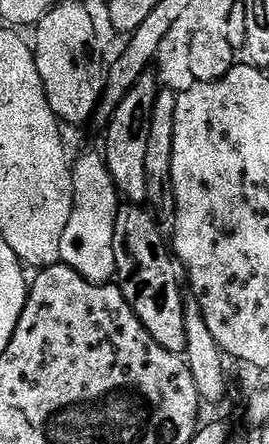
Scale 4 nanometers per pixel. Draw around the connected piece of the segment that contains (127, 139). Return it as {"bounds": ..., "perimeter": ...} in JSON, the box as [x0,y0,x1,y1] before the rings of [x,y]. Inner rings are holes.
{"bounds":[105,70,161,204],"perimeter":[[[148,70],[137,78],[133,90],[125,94],[121,106],[111,116],[107,128],[105,155],[109,174],[115,188],[124,201],[132,204],[147,204],[147,179],[145,178],[145,153],[149,143],[149,126],[153,122],[153,110],[159,97],[161,85],[154,71]]]}

